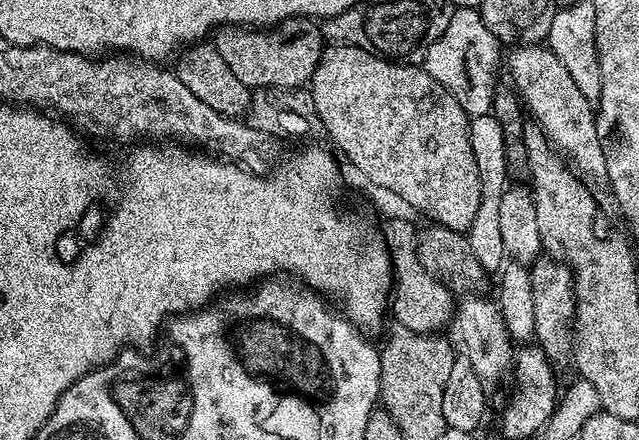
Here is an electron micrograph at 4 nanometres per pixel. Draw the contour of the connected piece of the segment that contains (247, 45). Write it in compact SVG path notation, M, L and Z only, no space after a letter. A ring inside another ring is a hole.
M308 16L289 18L277 23L268 32L261 28L222 26L212 35L211 41L219 56L223 56L227 68L231 68L235 77L243 80L250 91L308 87L323 49L320 25Z

